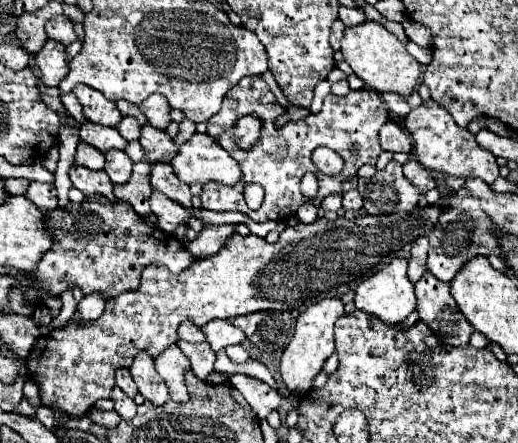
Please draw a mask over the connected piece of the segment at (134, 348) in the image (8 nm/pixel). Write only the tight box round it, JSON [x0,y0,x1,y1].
[27,205,443,417]

